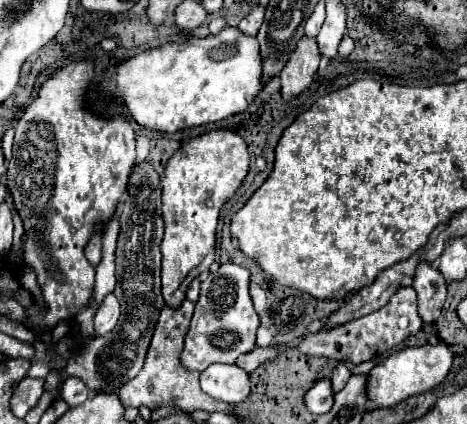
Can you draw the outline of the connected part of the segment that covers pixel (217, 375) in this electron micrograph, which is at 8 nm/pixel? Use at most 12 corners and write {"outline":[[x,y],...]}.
{"outline":[[212,364],[200,388],[228,404],[250,394],[250,376],[236,364]]}

